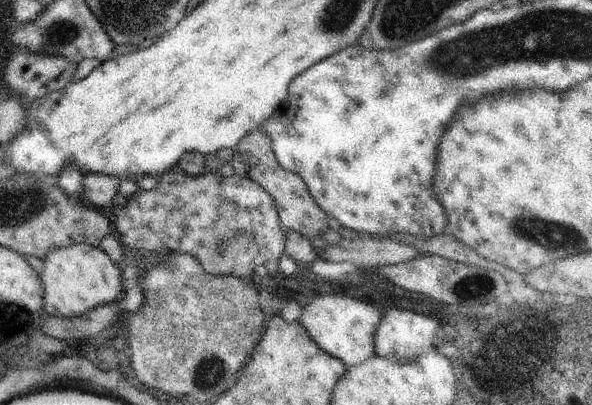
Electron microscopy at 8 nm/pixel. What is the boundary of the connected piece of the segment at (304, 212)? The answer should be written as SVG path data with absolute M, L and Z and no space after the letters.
M254 130L247 133L234 147L233 156L229 161L235 173L254 180L264 191L273 198L277 207L282 229L299 231L303 236L311 238L314 235L323 235L335 224L327 213L314 201L312 194L302 176L295 171L283 168L276 161L270 137L264 130Z

